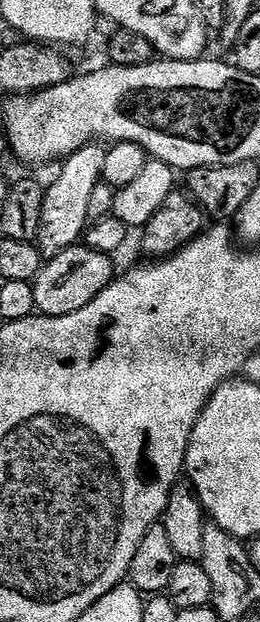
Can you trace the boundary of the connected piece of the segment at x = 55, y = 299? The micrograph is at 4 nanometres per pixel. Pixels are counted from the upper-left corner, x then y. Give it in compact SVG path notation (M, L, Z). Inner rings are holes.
M86 246L67 248L61 254L50 257L31 285L35 312L40 316L64 316L93 302L93 298L97 298L97 294L101 294L101 290L105 290L116 279L117 271L111 260L114 259L108 253Z

